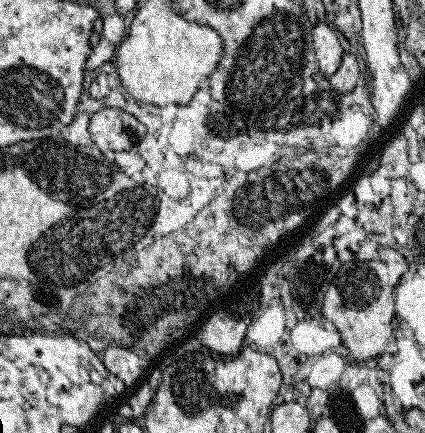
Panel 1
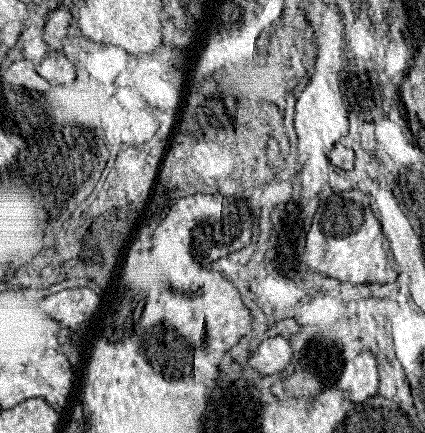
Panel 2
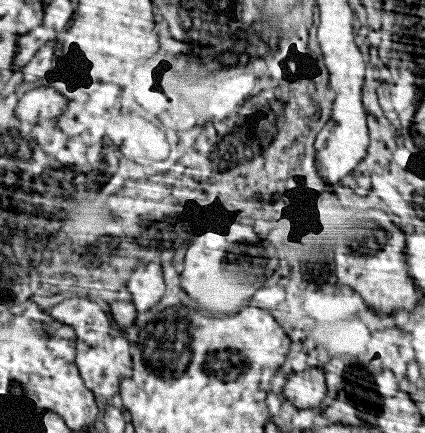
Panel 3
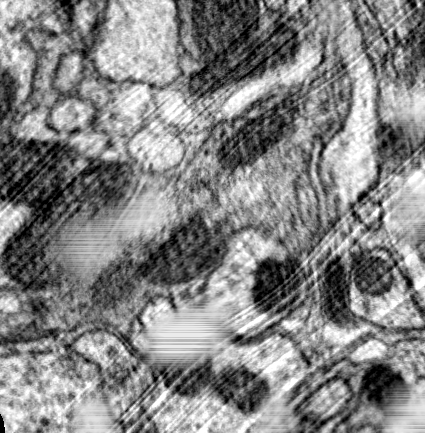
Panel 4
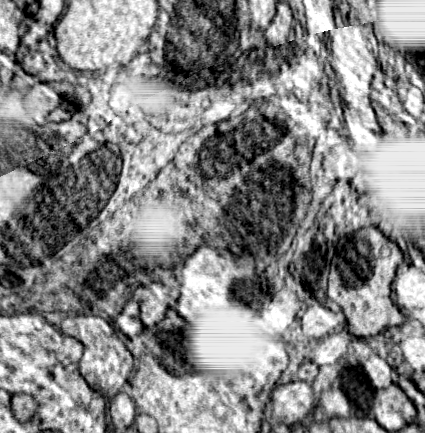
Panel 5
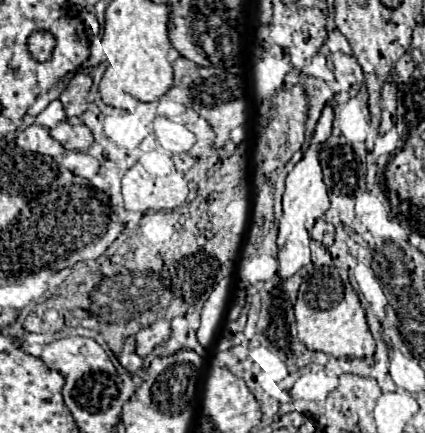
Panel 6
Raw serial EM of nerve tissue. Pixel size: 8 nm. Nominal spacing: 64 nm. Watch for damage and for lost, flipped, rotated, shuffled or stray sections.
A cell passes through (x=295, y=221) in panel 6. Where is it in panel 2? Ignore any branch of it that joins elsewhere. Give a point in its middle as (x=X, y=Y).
(x=322, y=119)

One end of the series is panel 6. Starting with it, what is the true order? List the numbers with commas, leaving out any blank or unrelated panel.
6, 2, 4, 3, 1, 5

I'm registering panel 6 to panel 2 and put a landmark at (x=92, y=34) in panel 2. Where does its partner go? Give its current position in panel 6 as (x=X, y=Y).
(x=112, y=97)

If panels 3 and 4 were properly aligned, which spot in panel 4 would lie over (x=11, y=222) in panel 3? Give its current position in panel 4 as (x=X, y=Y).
(x=44, y=232)

